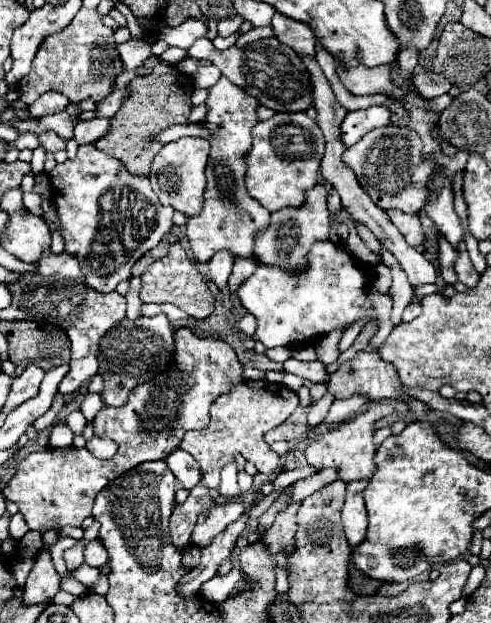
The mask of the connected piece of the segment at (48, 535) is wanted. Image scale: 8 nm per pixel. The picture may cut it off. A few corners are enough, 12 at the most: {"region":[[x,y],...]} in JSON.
{"region":[[83,528],[47,530],[25,582],[25,602],[47,602],[59,592],[49,548]]}

